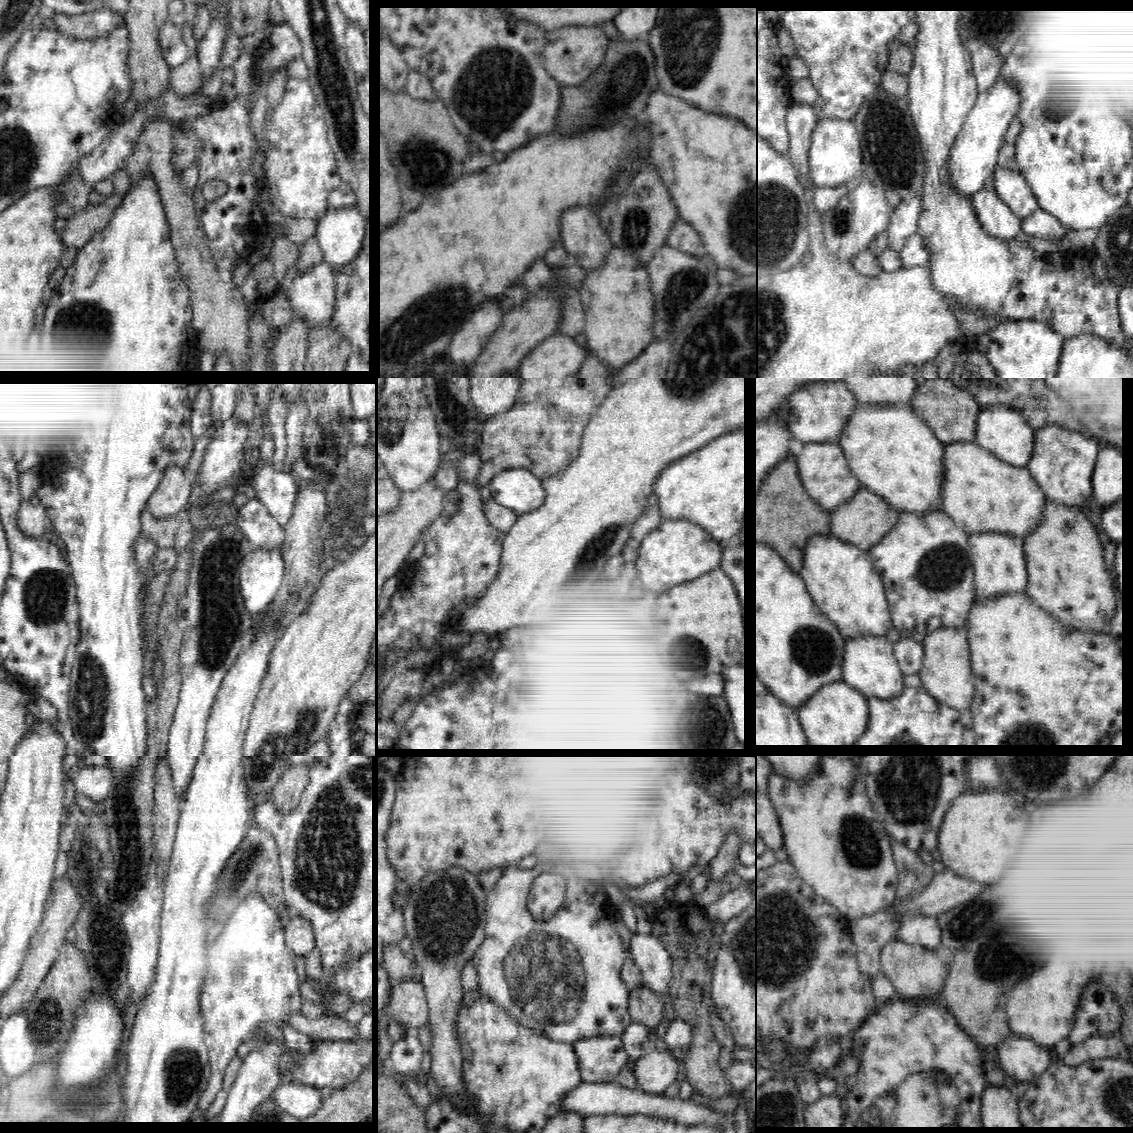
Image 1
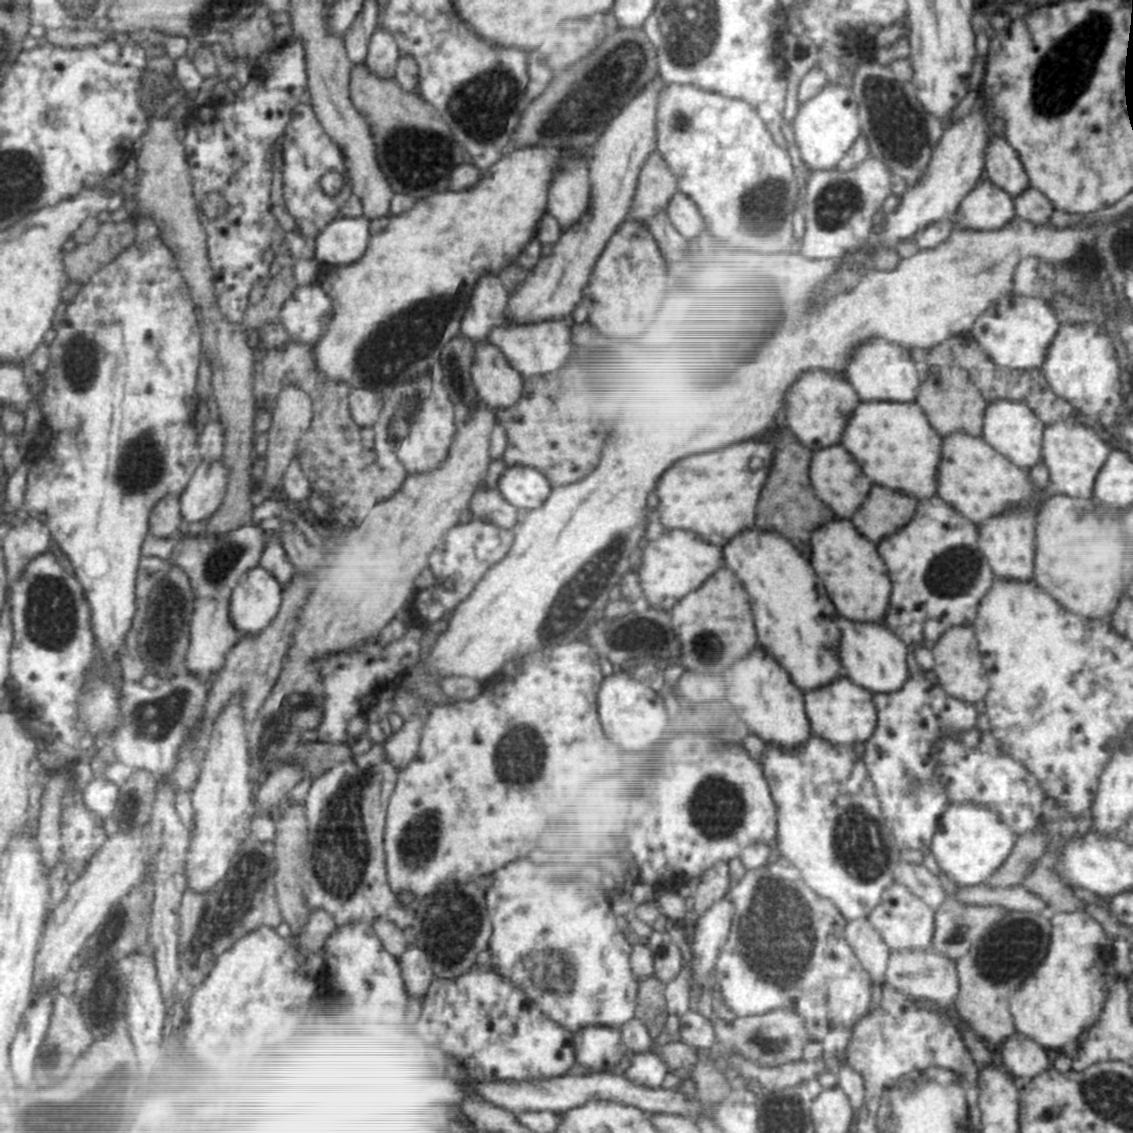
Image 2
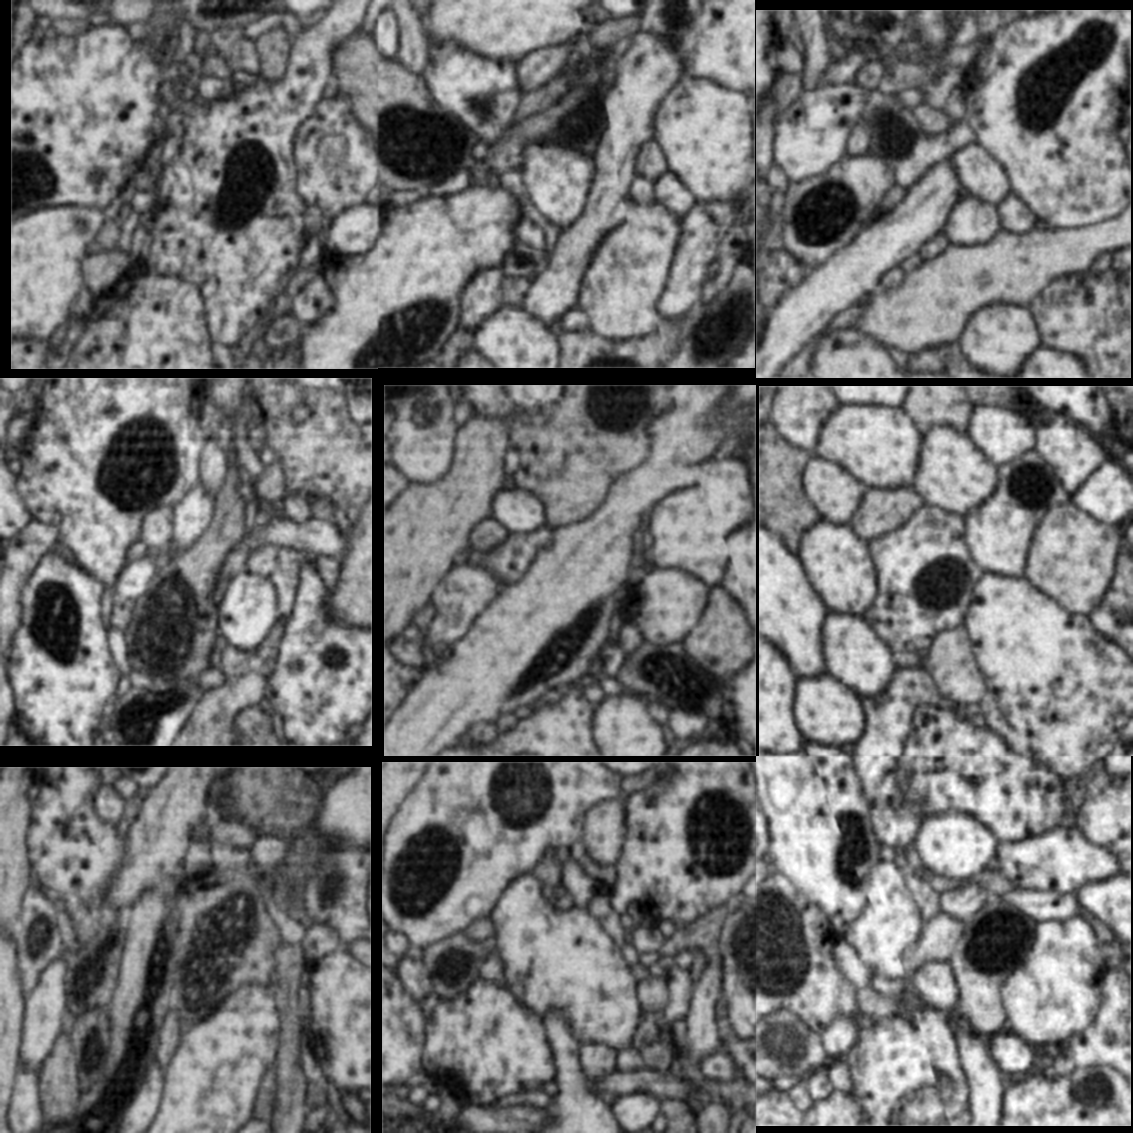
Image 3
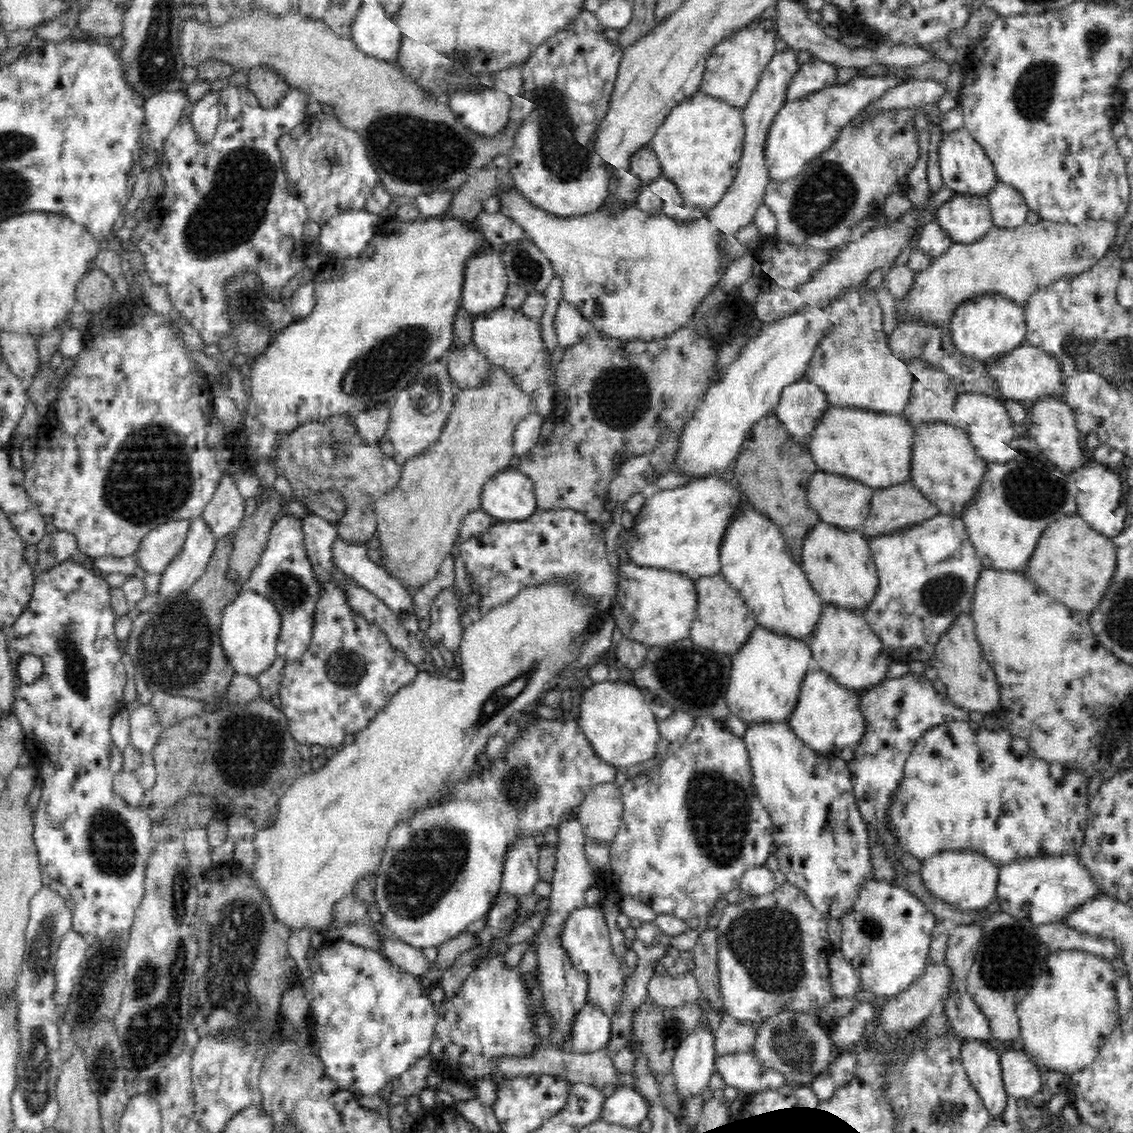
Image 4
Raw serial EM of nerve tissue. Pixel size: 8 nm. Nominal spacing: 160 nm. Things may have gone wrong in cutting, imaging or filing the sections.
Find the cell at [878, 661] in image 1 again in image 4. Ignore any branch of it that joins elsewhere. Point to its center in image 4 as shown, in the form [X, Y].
[843, 645]

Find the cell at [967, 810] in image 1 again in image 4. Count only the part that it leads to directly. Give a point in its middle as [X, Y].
[964, 879]

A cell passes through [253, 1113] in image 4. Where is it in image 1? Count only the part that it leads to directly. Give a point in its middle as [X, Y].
[302, 1101]

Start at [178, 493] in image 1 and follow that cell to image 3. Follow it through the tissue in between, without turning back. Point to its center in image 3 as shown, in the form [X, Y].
[157, 531]

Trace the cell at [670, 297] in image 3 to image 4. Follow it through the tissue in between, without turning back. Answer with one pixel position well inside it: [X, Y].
[747, 192]

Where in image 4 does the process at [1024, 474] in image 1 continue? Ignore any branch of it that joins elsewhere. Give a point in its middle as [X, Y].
[946, 468]

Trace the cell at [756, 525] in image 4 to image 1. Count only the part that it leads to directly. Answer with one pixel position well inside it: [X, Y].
[790, 644]

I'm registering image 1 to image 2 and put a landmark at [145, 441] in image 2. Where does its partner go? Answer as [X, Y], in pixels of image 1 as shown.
[145, 438]

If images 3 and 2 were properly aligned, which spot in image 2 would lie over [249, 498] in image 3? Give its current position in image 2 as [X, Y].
[248, 507]

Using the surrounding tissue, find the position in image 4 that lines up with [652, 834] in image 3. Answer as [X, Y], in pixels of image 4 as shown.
[653, 825]

